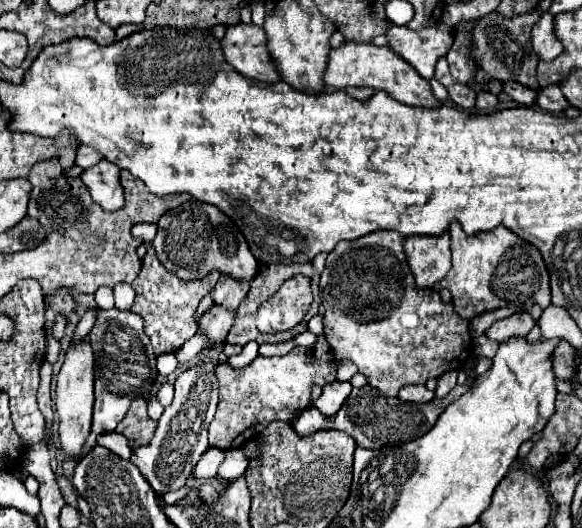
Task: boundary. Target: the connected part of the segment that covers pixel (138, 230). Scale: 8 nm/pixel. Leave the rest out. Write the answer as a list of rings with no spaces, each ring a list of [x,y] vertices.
[[[138,223],[132,227],[132,235],[136,239],[140,239],[144,245],[150,245],[154,235],[156,235],[156,225],[150,225],[150,223]]]

